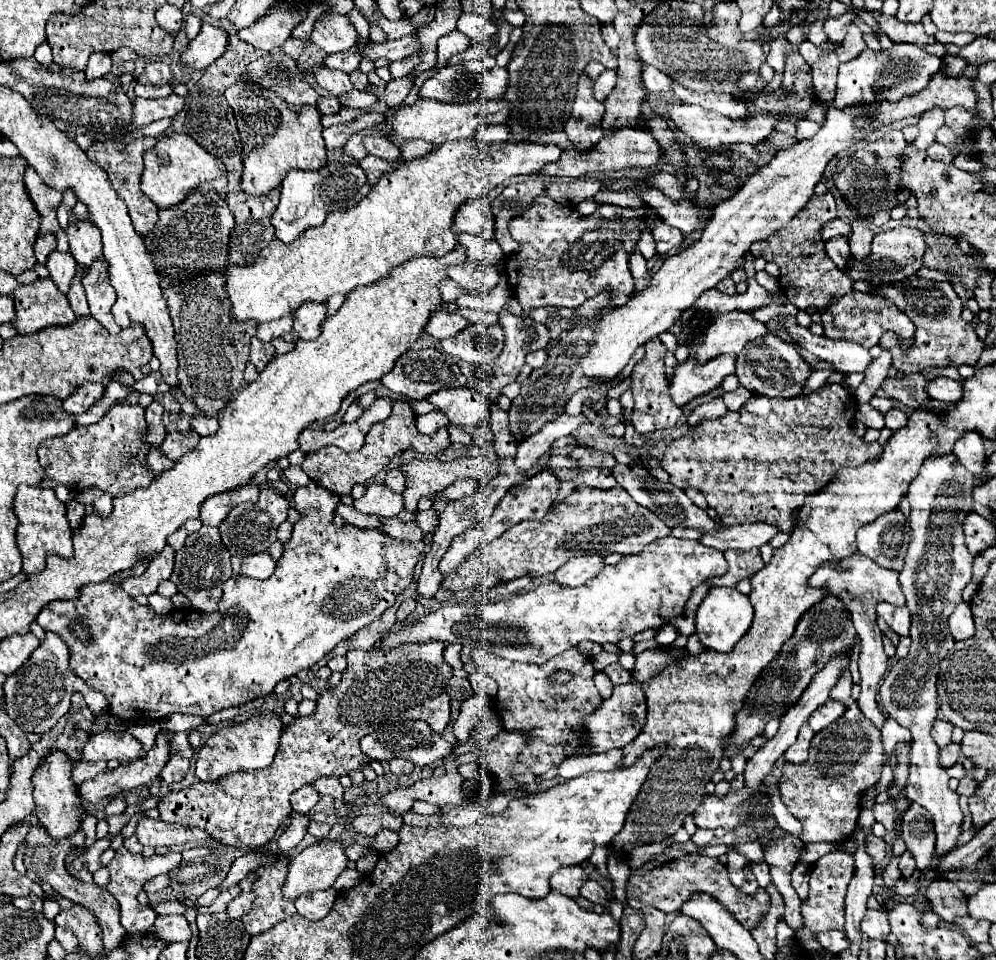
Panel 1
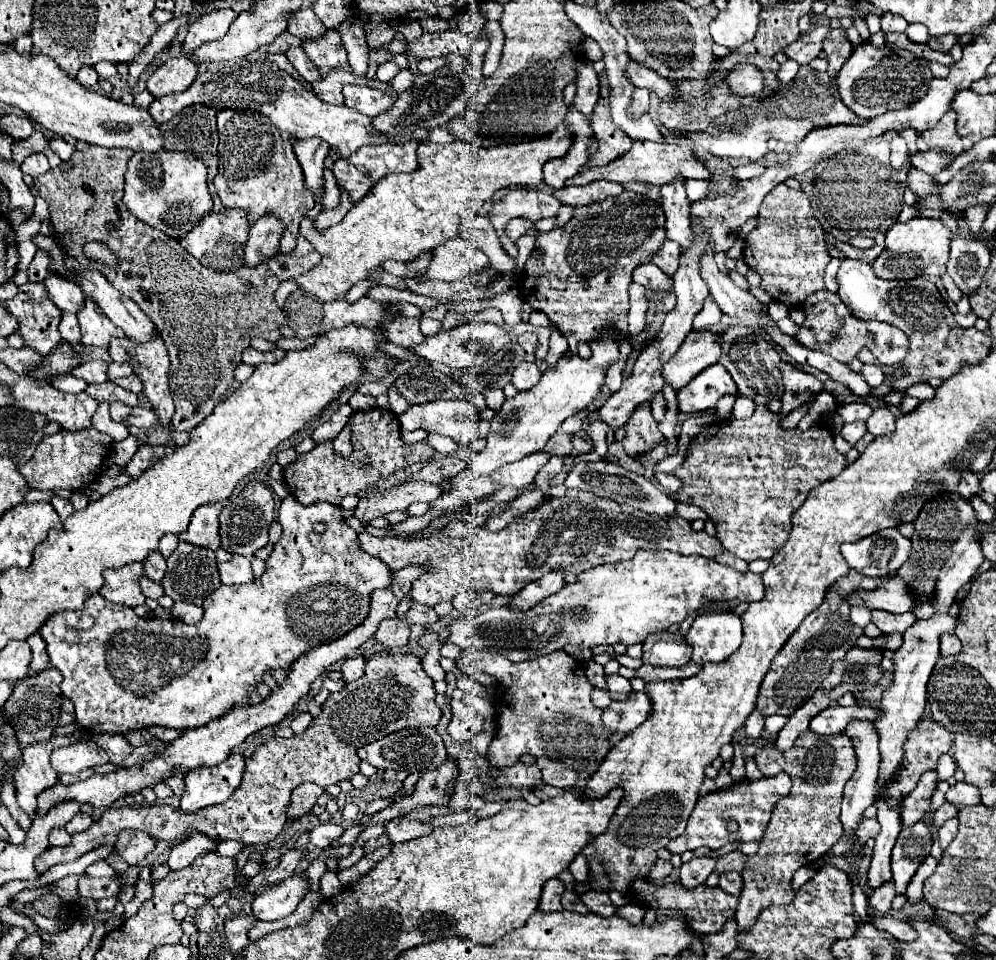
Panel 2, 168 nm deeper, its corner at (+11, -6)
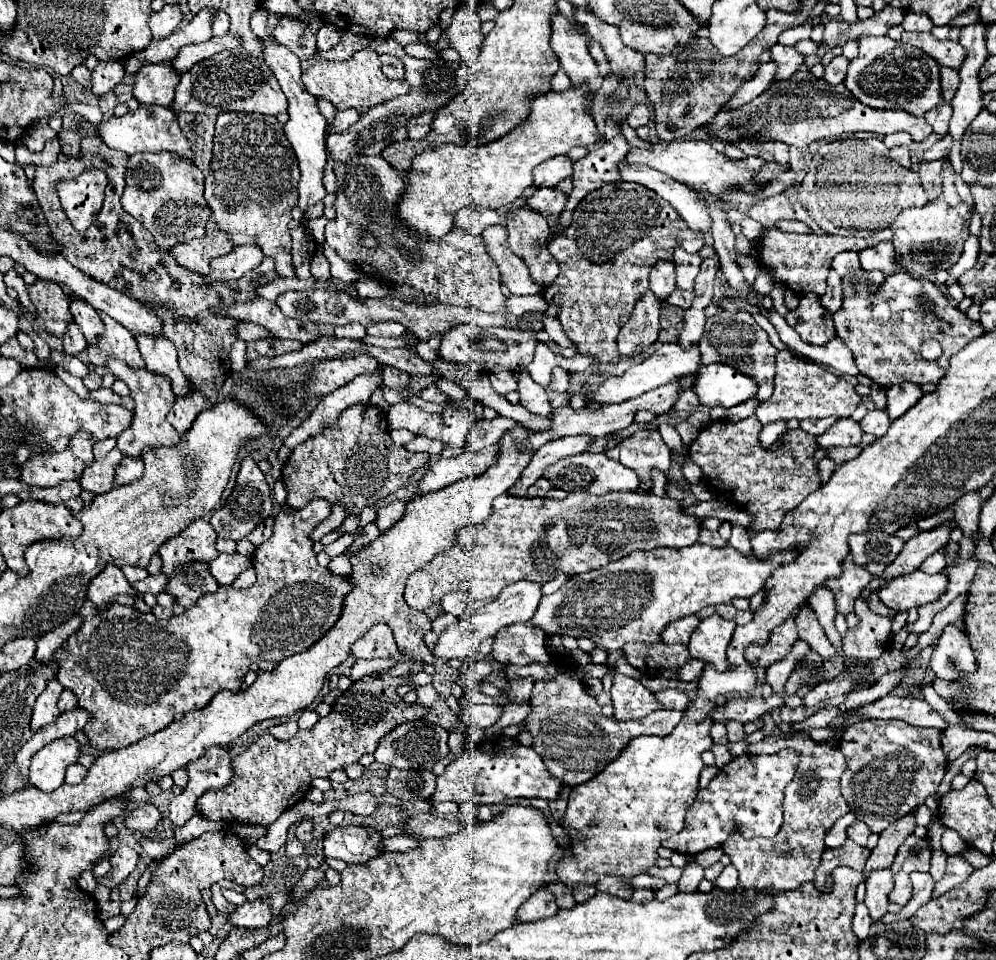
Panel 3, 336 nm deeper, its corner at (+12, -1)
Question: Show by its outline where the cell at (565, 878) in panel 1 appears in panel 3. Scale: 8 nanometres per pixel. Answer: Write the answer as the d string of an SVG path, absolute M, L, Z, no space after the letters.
M541 889L535 895L531 895L531 899L527 899L527 903L523 903L523 907L519 909L519 919L521 923L531 923L531 921L539 921L545 917L553 917L557 913L557 905L555 905L555 897Z

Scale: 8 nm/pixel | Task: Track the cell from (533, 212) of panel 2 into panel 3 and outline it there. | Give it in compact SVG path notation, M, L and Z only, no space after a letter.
M525 205L509 211L507 233L511 251L527 263L533 281L541 287L551 285L559 275L559 263L547 249L551 233L547 221L543 221L543 215Z

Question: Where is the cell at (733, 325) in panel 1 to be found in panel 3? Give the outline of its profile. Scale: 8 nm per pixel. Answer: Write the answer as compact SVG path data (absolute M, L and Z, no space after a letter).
M663 343L659 345L659 349L647 357L643 363L635 365L635 367L629 367L623 375L619 377L609 377L601 383L601 387L591 395L591 401L595 403L621 403L625 399L631 399L631 397L637 397L637 395L643 395L645 391L651 391L655 387L661 387L663 383L669 383L673 379L679 379L679 377L685 377L693 371L697 371L701 365L701 359L699 359L699 349L697 347L691 347L689 351L681 349L677 343Z

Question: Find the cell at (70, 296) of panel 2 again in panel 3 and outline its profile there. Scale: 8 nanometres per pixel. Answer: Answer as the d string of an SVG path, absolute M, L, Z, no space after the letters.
M71 299L71 313L75 317L75 323L79 325L81 333L85 335L89 345L95 345L97 339L103 335L103 321L99 313L85 301Z

